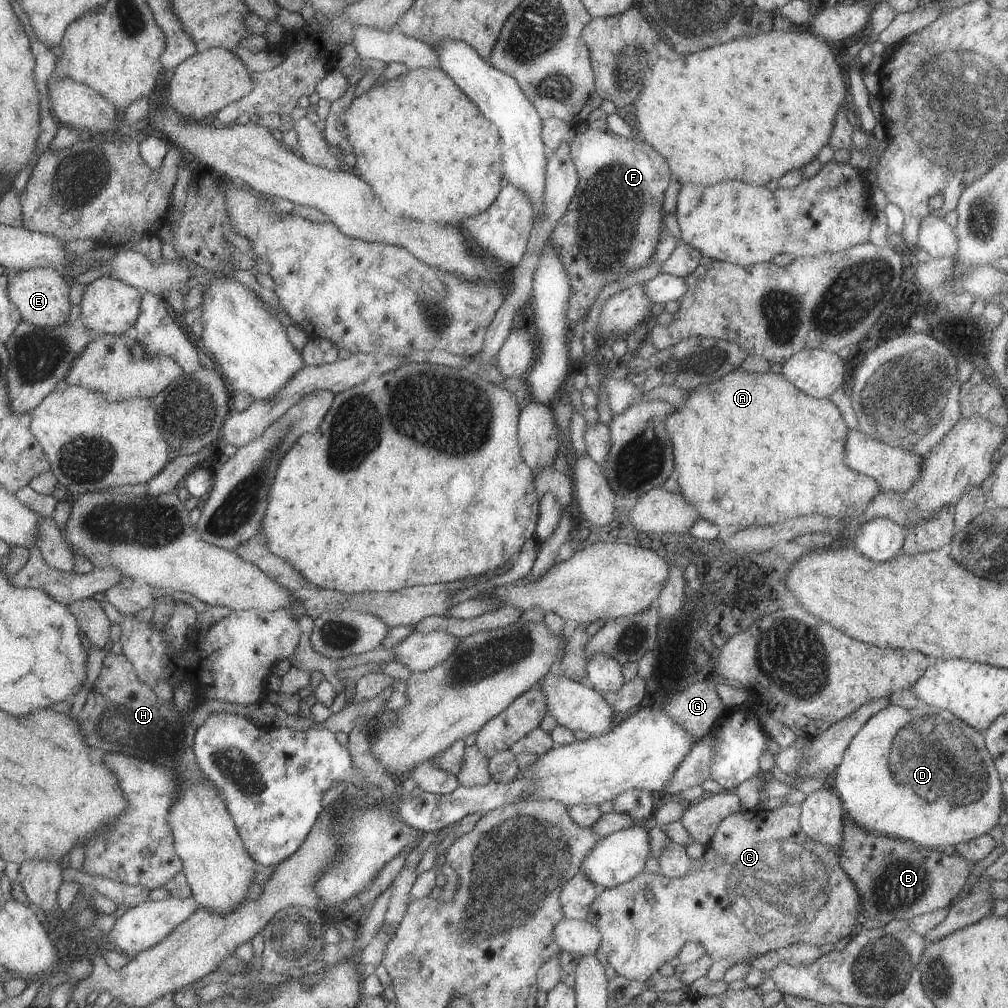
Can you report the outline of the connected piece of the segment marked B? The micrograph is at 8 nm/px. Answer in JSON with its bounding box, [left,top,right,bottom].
[839,816,974,924]

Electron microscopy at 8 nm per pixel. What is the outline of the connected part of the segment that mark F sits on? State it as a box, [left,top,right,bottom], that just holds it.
[546,128,673,325]

